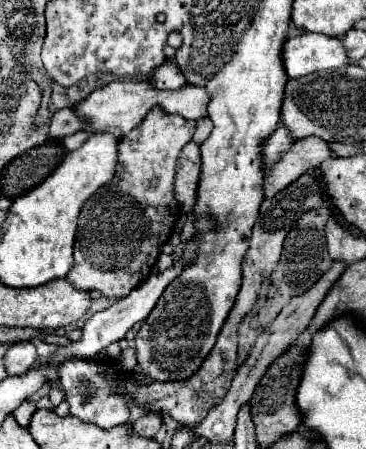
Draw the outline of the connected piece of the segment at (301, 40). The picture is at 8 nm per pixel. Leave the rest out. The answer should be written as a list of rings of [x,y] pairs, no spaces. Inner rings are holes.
[[[317,33],[287,37],[281,59],[289,77],[303,77],[313,71],[341,69],[341,65],[349,65],[341,41],[337,37],[325,37]]]

